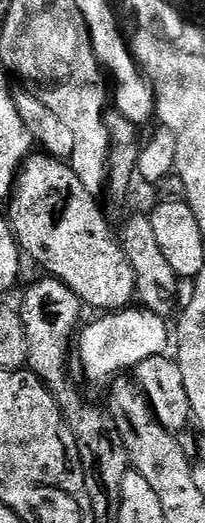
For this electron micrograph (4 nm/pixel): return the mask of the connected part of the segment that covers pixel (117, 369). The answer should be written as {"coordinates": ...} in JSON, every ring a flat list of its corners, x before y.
{"coordinates":[[125,308,97,318,100,319,89,330,81,329,78,334,80,366,96,386,107,387,111,379,135,371,142,360,150,360,150,356,163,354,169,349,169,323,150,310]]}

